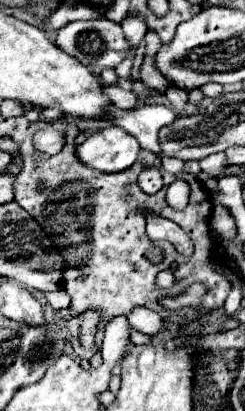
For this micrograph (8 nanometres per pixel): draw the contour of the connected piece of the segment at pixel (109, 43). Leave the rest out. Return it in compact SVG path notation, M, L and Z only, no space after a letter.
M104 18L104 20L84 20L84 22L70 22L66 24L64 28L58 30L58 36L56 36L56 44L68 52L70 56L74 56L78 62L82 62L84 66L92 68L92 70L104 70L104 68L116 68L124 58L126 58L126 52L130 48L124 32L122 32L122 26Z

